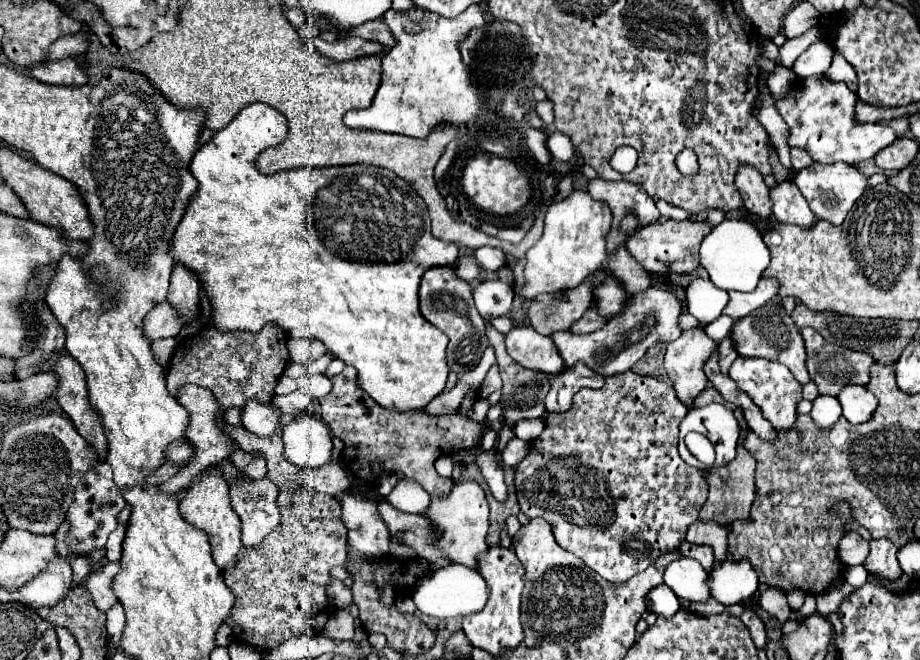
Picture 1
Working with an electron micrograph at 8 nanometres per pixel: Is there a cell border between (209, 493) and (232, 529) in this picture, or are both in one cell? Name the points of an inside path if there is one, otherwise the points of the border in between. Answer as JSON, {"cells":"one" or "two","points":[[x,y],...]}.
{"cells":"one","points":[[220,513],[222,523]]}

